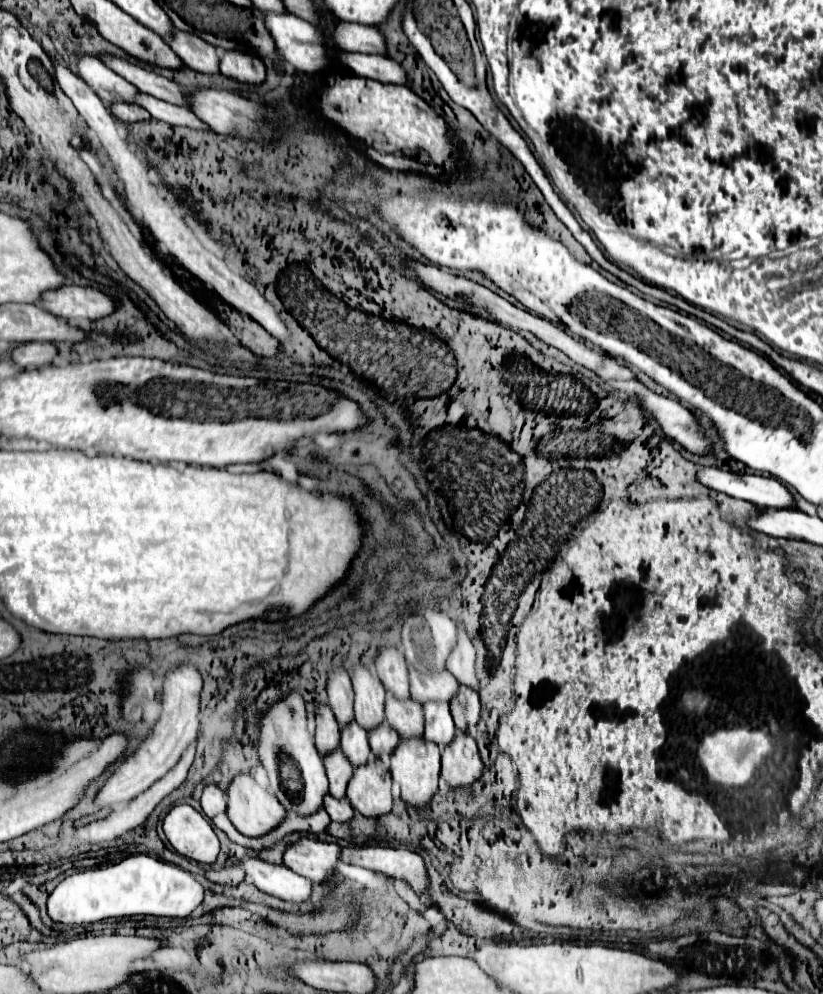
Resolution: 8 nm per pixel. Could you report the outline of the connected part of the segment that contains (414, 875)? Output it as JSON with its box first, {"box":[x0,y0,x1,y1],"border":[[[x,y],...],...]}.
{"box":[342,846,430,898],"border":[[[348,846],[342,848],[342,862],[362,866],[374,872],[382,872],[392,878],[400,878],[410,884],[410,888],[420,898],[430,898],[428,870],[420,854],[410,850],[382,848],[382,846]]]}

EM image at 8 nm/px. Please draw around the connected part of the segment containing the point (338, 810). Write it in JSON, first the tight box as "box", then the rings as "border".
{"box":[324,796,354,822],"border":[[[326,796],[324,810],[328,812],[328,816],[330,816],[334,822],[350,822],[350,820],[354,818],[354,810],[352,810],[352,806],[350,806],[348,800],[338,802],[336,798]]]}

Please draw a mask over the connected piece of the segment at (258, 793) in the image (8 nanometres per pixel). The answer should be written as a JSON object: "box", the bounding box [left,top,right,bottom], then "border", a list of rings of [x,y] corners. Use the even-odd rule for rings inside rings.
{"box":[226,774,286,836],"border":[[[246,774],[234,778],[226,796],[228,816],[236,830],[244,836],[264,836],[278,828],[286,818],[286,810],[282,810],[282,804],[276,800],[276,796]]]}

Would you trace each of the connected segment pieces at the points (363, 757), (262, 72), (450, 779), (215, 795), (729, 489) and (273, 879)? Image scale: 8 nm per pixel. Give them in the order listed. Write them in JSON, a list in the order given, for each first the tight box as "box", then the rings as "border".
[{"box":[340,722,372,768],"border":[[[352,722],[350,726],[346,726],[342,730],[340,748],[354,768],[364,766],[372,758],[372,752],[370,752],[370,746],[368,746],[368,734],[356,722]]]},{"box":[220,52,266,84],"border":[[[224,52],[220,60],[220,72],[232,80],[244,84],[262,84],[266,82],[266,68],[260,58],[242,54],[242,52]]]},{"box":[442,732,484,788],"border":[[[458,732],[454,742],[442,750],[442,778],[448,788],[466,788],[482,778],[484,764],[474,738]]]},{"box":[200,784,226,818],"border":[[[208,784],[204,788],[200,804],[202,804],[202,810],[204,810],[204,814],[208,818],[214,818],[216,814],[226,812],[226,796],[224,796],[224,792],[216,784]]]},{"box":[698,468,796,508],"border":[[[698,468],[698,480],[708,488],[726,492],[728,496],[752,502],[760,508],[796,508],[794,496],[776,478],[734,474],[718,468]]]},{"box":[242,856,312,904],"border":[[[248,856],[242,860],[242,868],[248,876],[252,876],[254,884],[270,896],[276,896],[280,900],[294,902],[294,904],[306,902],[312,896],[312,882],[308,878],[294,874],[286,866],[274,866],[274,864],[262,862],[260,858]]]}]

